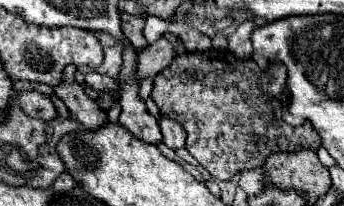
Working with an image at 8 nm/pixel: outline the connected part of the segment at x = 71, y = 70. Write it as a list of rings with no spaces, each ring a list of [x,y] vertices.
[[[66,66],[64,68],[66,84],[60,84],[58,88],[54,88],[54,92],[70,108],[72,118],[82,122],[84,128],[96,130],[98,126],[106,124],[106,112],[102,110],[102,106],[96,100],[86,96],[86,92],[74,80],[74,74],[76,74],[76,66]]]

